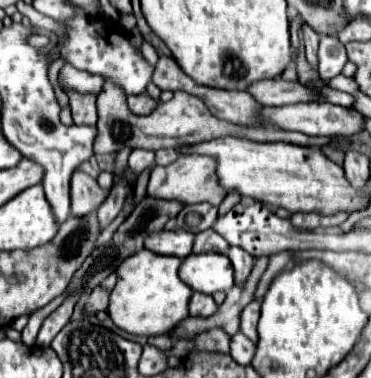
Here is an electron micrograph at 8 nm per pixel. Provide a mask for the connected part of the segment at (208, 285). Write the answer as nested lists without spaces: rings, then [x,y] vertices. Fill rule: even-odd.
[[[191,253],[179,267],[179,279],[193,291],[211,295],[233,287],[233,267],[227,255]]]

